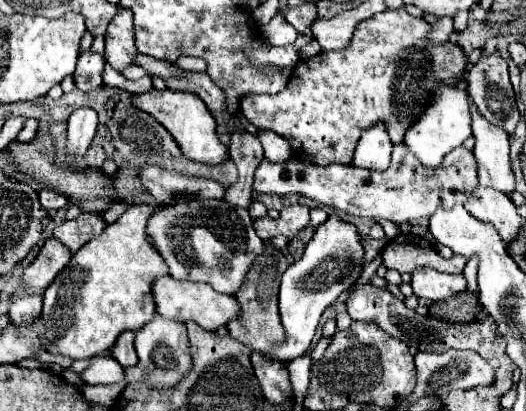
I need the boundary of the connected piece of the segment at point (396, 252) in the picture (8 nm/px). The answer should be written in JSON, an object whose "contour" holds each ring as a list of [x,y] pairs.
{"contour":[[[398,234],[382,250],[382,264],[386,268],[398,270],[400,274],[412,274],[416,268],[434,268],[446,274],[462,274],[466,258],[452,256],[446,260],[426,238],[414,234]]]}

